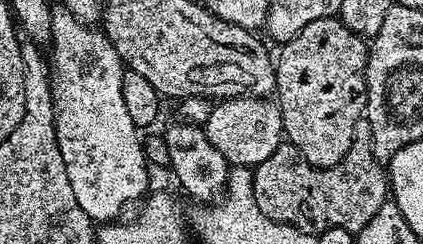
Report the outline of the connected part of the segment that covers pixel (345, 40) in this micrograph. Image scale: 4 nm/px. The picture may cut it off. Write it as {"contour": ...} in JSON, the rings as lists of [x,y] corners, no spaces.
{"contour":[[[326,16],[325,18],[317,18],[317,22],[309,22],[309,26],[305,26],[305,30],[301,30],[301,34],[297,34],[292,40],[286,41],[282,45],[283,53],[277,56],[274,61],[275,66],[275,90],[274,95],[277,97],[277,103],[281,110],[281,118],[283,119],[283,135],[286,143],[297,146],[297,150],[301,150],[301,154],[305,158],[305,162],[309,162],[315,168],[332,168],[341,162],[341,158],[345,158],[345,154],[349,154],[349,146],[355,137],[355,127],[359,120],[364,119],[367,110],[367,54],[369,44],[364,37],[357,35],[353,30],[349,30],[343,25],[342,20],[335,16]]]}

